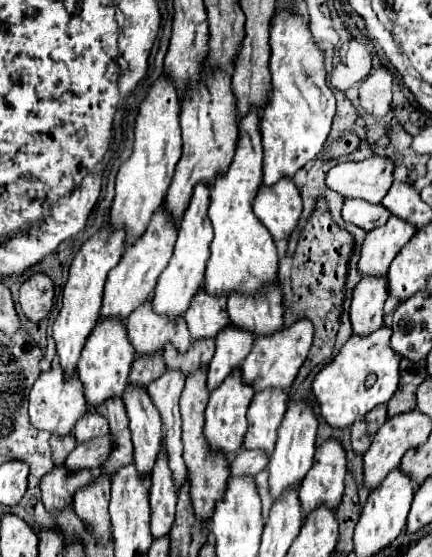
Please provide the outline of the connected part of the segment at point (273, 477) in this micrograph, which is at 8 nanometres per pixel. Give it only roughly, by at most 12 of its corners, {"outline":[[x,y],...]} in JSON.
{"outline":[[288,403],[270,457],[270,495],[298,489],[312,467],[318,417]]}

